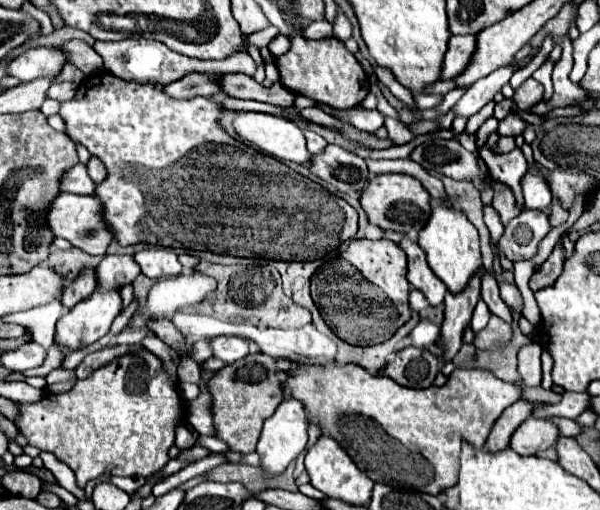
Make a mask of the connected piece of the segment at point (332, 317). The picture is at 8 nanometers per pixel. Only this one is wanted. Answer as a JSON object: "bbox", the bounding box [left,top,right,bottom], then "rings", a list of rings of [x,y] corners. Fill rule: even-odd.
{"bbox":[312,240,410,346],"rings":[[[350,240],[348,248],[312,276],[312,298],[328,328],[354,346],[382,344],[410,320],[410,284],[406,280],[406,254],[392,240]],[[360,274],[378,288],[360,288]]]}

